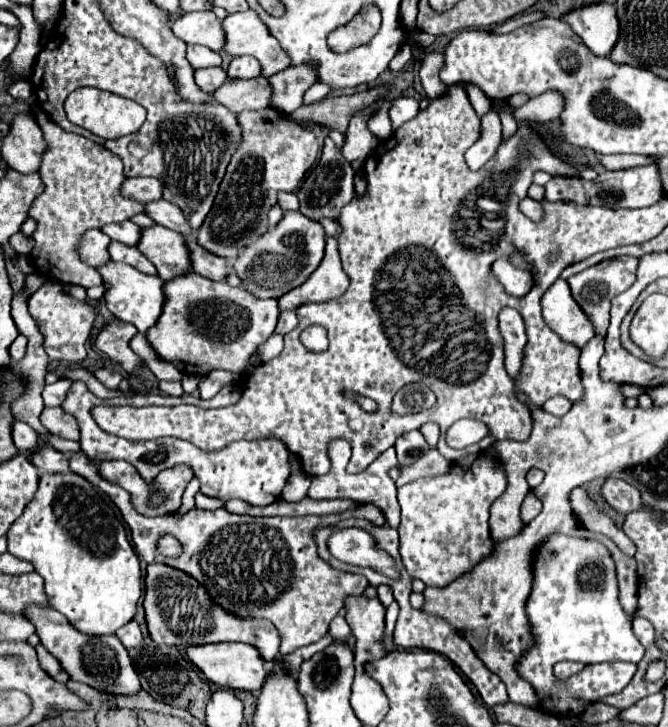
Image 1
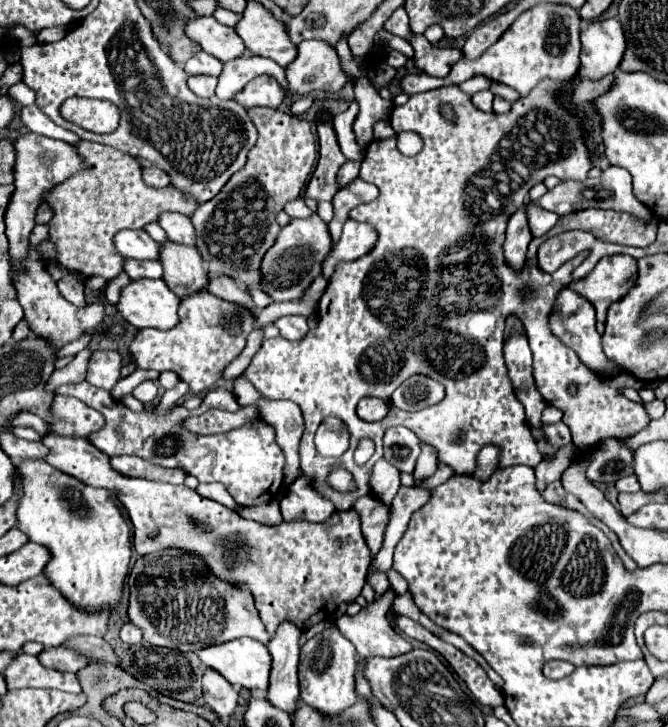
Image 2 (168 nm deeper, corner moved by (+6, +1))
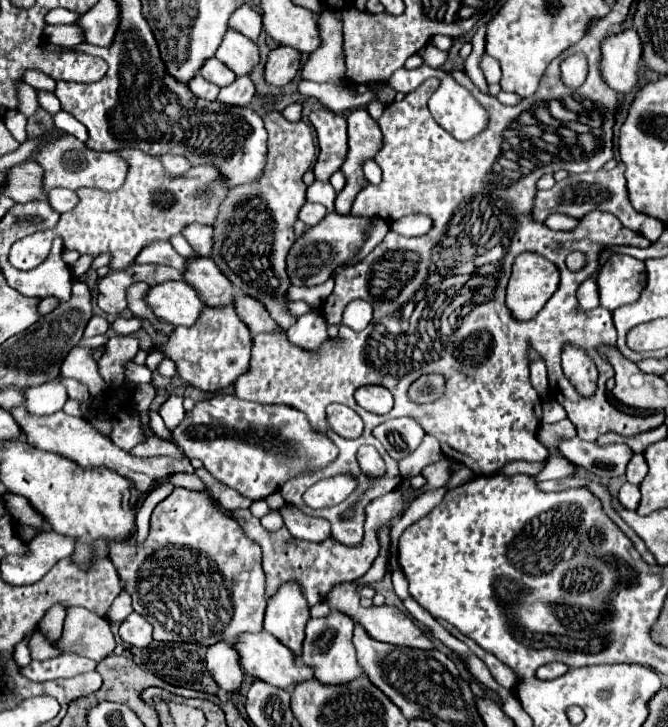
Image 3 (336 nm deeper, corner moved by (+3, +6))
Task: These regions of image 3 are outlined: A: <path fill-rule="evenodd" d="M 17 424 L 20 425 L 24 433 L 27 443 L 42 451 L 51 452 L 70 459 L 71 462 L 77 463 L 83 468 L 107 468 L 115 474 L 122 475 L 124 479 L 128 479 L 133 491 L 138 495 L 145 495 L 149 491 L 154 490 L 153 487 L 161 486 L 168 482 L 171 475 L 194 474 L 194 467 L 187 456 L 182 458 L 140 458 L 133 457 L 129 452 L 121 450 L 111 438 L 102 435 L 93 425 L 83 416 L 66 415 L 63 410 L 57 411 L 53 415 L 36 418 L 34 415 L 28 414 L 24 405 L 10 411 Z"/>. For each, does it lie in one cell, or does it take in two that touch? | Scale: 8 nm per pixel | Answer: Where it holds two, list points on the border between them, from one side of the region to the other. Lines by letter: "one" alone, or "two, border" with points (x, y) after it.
A: one

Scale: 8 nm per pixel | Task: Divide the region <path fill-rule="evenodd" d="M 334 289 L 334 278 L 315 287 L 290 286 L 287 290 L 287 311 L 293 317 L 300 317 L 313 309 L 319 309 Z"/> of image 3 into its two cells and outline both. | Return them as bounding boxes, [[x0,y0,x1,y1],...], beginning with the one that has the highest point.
[[287,278,334,310],[286,300,312,317]]

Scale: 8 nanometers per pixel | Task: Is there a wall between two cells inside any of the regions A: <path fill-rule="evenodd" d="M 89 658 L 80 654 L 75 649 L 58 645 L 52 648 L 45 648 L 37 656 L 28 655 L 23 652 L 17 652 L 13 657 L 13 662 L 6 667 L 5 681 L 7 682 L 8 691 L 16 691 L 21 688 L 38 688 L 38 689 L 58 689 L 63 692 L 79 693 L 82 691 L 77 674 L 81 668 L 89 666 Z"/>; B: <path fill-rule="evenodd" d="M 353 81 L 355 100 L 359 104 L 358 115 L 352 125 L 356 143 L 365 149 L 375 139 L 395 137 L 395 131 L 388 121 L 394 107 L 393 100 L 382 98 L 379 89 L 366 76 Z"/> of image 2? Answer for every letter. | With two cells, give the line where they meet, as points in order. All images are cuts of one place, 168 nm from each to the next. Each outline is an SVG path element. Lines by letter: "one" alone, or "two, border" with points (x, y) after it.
A: two, border (37, 657), (47, 667), (60, 671), (73, 671), (75, 673)
B: two, border (387, 120), (385, 118), (379, 119), (373, 125), (372, 135), (375, 138)

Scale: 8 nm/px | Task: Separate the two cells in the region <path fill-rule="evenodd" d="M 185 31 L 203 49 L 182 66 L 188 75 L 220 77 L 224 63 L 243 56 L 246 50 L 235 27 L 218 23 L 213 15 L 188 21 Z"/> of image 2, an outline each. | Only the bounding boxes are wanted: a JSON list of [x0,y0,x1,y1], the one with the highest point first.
[[185,16,244,63],[182,51,224,78]]

